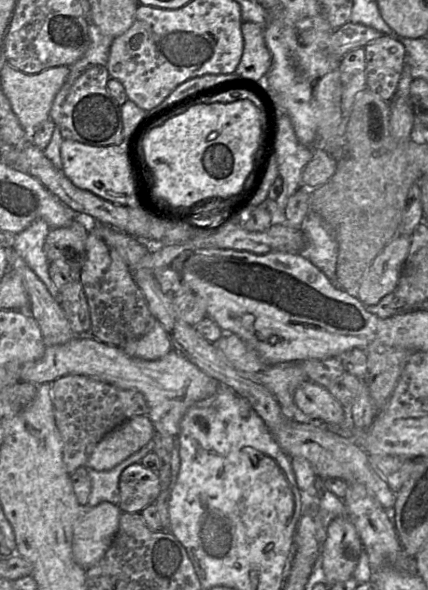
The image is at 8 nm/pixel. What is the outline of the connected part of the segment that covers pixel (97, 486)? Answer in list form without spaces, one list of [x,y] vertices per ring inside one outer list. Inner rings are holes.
[[[151,440],[139,451],[108,471],[86,469],[91,480],[91,491],[84,508],[92,508],[102,502],[109,502],[119,507],[119,479],[121,473],[128,466],[139,463],[145,455],[153,451],[154,446],[155,444]]]

